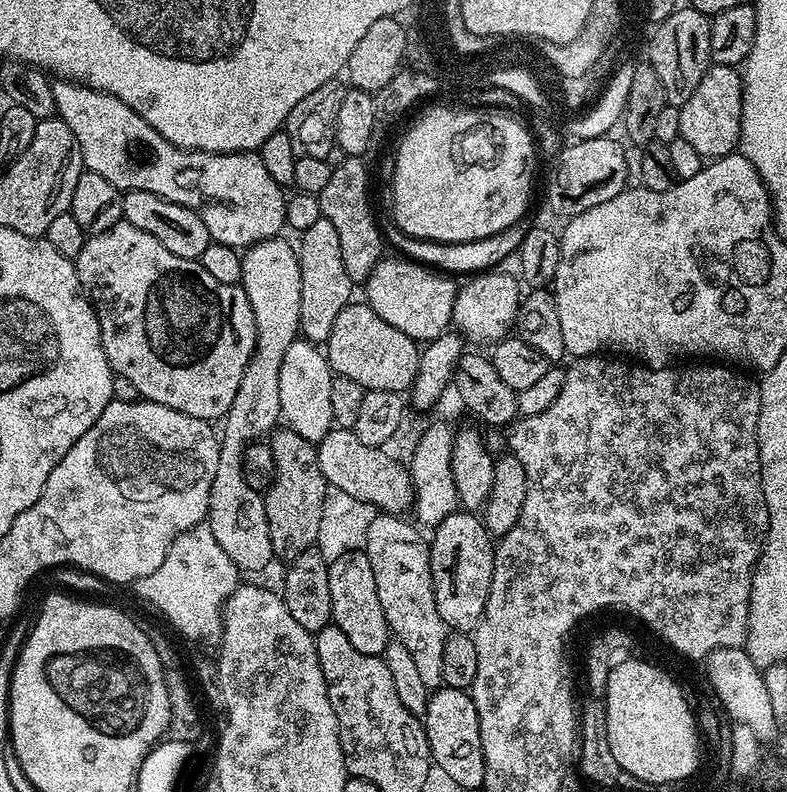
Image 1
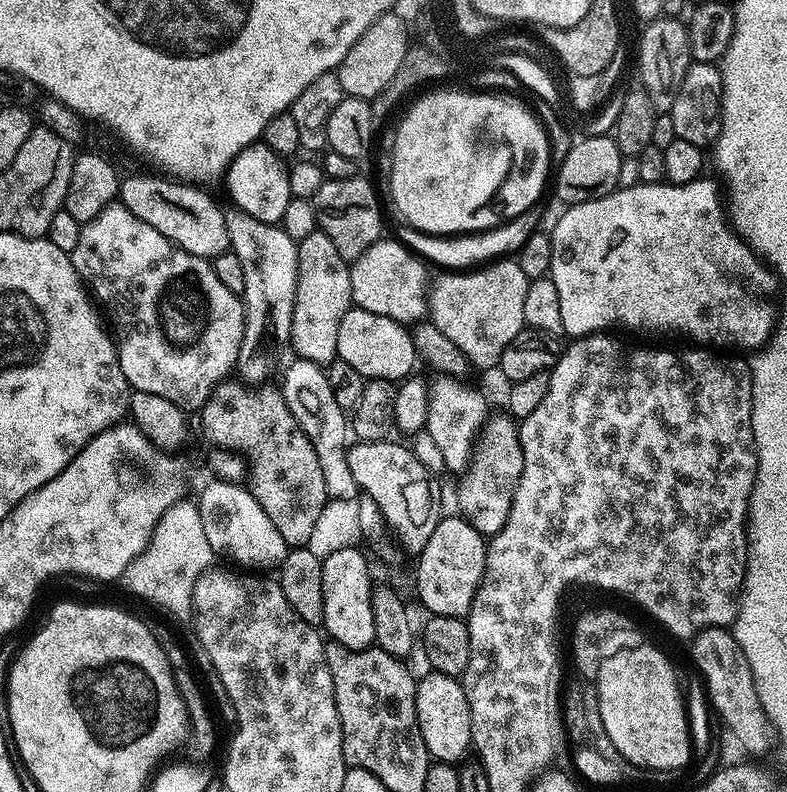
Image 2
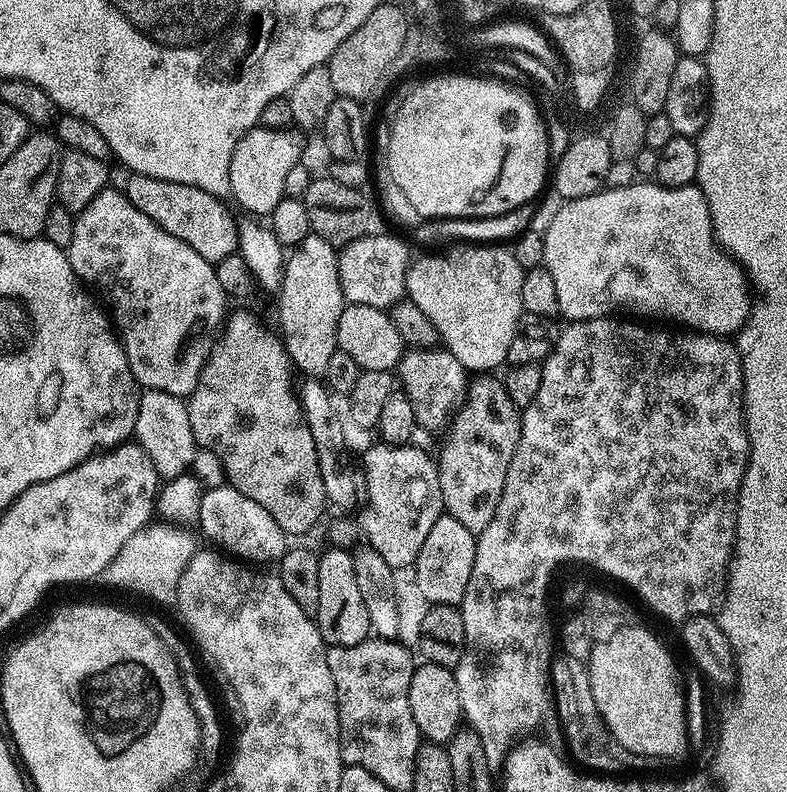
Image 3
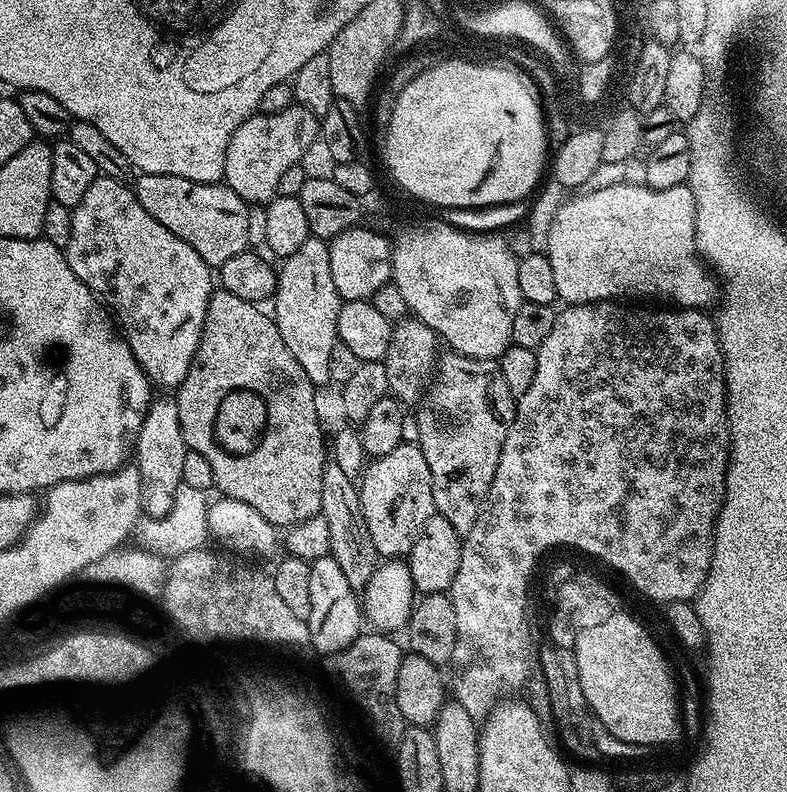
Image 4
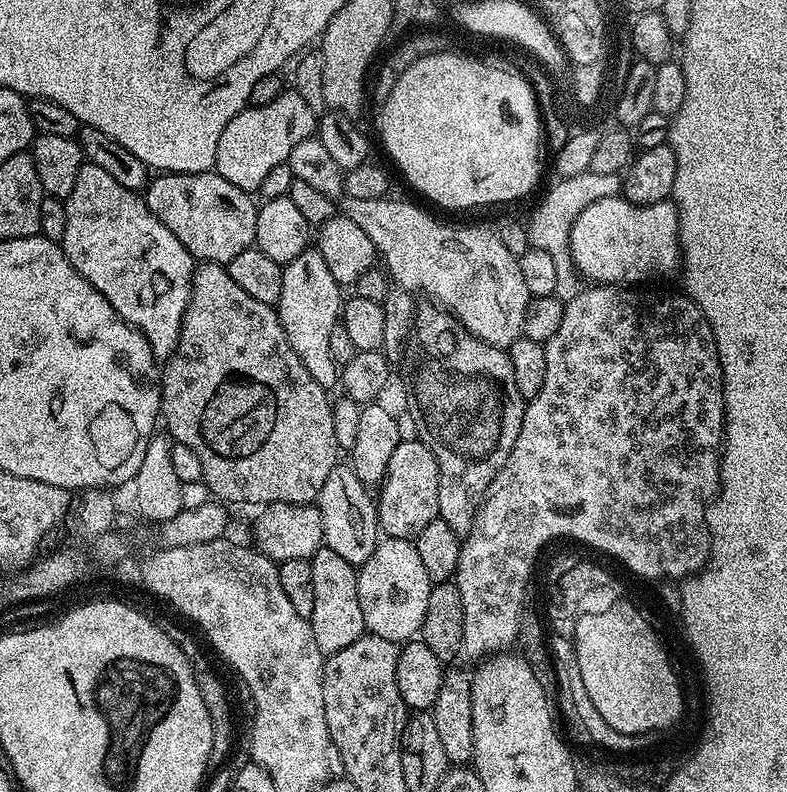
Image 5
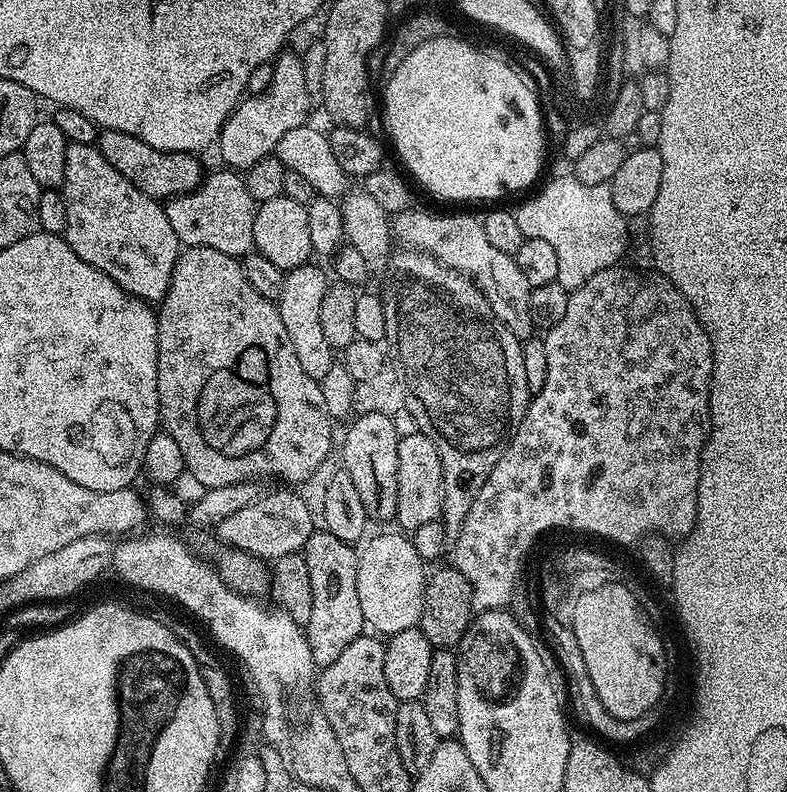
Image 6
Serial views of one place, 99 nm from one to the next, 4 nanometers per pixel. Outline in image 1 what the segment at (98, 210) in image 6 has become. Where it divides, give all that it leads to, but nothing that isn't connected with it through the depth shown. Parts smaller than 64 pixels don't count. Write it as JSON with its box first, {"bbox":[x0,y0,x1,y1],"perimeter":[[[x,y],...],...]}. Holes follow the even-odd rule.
{"bbox":[74,219,256,422],"perimeter":[[[125,219],[110,226],[110,230],[89,235],[74,263],[81,288],[95,302],[102,350],[106,350],[113,373],[131,381],[143,399],[190,414],[190,418],[216,422],[227,416],[256,349],[254,310],[250,310],[243,287],[217,282],[202,270],[199,260],[170,254],[154,234],[130,226]]]}

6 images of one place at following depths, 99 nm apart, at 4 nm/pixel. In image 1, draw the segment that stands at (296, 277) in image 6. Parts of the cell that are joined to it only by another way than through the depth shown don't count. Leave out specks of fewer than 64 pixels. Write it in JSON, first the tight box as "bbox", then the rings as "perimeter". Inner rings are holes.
{"bbox":[298,216,354,346],"perimeter":[[[324,216],[310,225],[310,230],[301,233],[298,247],[300,273],[302,274],[302,302],[298,302],[300,336],[317,346],[323,345],[334,330],[338,314],[353,299],[354,285],[342,266],[342,245],[338,243],[338,230]]]}

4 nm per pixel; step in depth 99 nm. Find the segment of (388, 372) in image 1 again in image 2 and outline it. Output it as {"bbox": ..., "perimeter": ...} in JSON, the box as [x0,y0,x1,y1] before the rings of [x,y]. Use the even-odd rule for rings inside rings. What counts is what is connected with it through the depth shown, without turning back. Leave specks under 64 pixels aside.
{"bbox":[336,307,418,382],"perimeter":[[[351,307],[342,318],[342,326],[338,326],[338,350],[336,355],[342,362],[347,362],[364,376],[365,381],[390,380],[399,382],[413,375],[415,364],[418,364],[416,347],[412,341],[411,331],[405,325],[394,322],[390,318],[382,318],[382,314],[370,314],[370,310]]]}

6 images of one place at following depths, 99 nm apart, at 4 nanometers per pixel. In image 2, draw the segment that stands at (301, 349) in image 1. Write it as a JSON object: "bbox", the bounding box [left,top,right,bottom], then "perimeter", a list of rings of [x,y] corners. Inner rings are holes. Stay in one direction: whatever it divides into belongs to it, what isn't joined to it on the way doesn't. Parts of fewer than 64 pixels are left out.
{"bbox":[282,358,358,499],"perimeter":[[[296,358],[293,361],[284,372],[282,395],[286,406],[290,414],[294,414],[296,427],[304,431],[306,438],[310,438],[314,454],[318,454],[322,466],[322,478],[326,478],[329,497],[338,499],[355,497],[358,489],[354,482],[354,474],[350,474],[346,453],[346,445],[350,440],[349,417],[342,410],[342,406],[334,402],[334,393],[330,390],[327,371],[321,365],[309,360]]]}

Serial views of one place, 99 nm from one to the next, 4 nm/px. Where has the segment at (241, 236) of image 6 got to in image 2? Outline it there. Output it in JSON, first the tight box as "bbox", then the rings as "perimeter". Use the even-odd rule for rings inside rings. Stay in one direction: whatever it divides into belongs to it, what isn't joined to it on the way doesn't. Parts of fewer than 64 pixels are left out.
{"bbox":[119,175,229,261],"perimeter":[[[125,175],[120,182],[119,203],[124,204],[126,210],[134,214],[134,218],[142,218],[142,222],[154,226],[158,234],[192,256],[211,261],[213,256],[229,251],[225,209],[220,209],[200,189],[203,187],[192,182],[181,182],[176,178],[166,179],[168,180],[163,180],[160,176]]]}

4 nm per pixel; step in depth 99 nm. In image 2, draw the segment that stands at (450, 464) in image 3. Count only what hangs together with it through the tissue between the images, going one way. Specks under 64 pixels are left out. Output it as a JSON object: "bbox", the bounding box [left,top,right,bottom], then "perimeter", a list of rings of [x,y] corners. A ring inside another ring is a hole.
{"bbox":[456,414,522,538],"perimeter":[[[507,414],[495,416],[483,427],[471,464],[460,480],[464,480],[460,484],[460,493],[456,496],[460,503],[459,515],[486,538],[496,536],[498,530],[506,526],[514,490],[518,486],[518,478],[522,478],[522,446],[517,421]]]}

